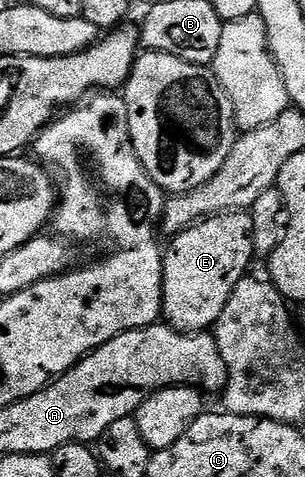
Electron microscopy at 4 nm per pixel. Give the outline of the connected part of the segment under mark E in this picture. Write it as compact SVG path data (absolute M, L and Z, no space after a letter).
M251 212L220 213L217 217L207 217L186 231L175 234L163 250L164 255L164 307L162 317L167 324L180 333L202 333L211 330L226 307L226 299L238 287L238 283L249 272L248 264L254 261L252 252L252 232L254 223Z

